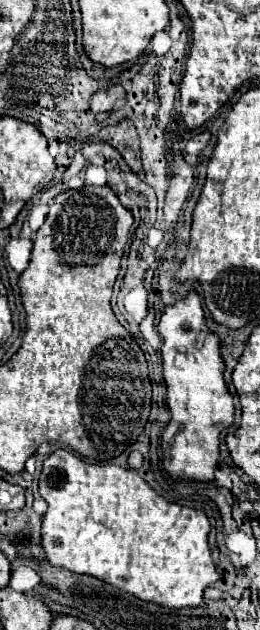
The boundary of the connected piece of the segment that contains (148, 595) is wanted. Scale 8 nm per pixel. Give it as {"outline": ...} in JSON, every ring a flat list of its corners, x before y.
{"outline":[[59,448,43,462,39,494,49,504,49,510,43,516,43,548,53,566,61,566,77,574,91,574,135,594,141,600,157,602,169,608,199,606,203,590,219,580,207,542,211,530,207,514,197,508,167,502,133,468,89,464]]}

